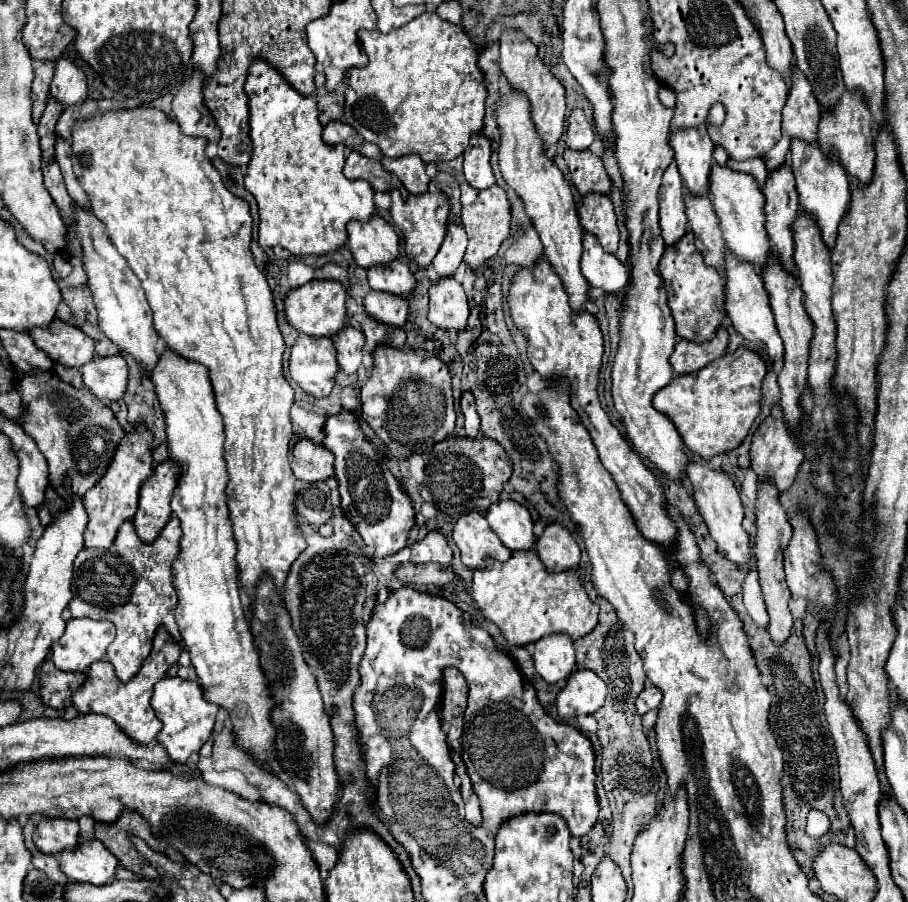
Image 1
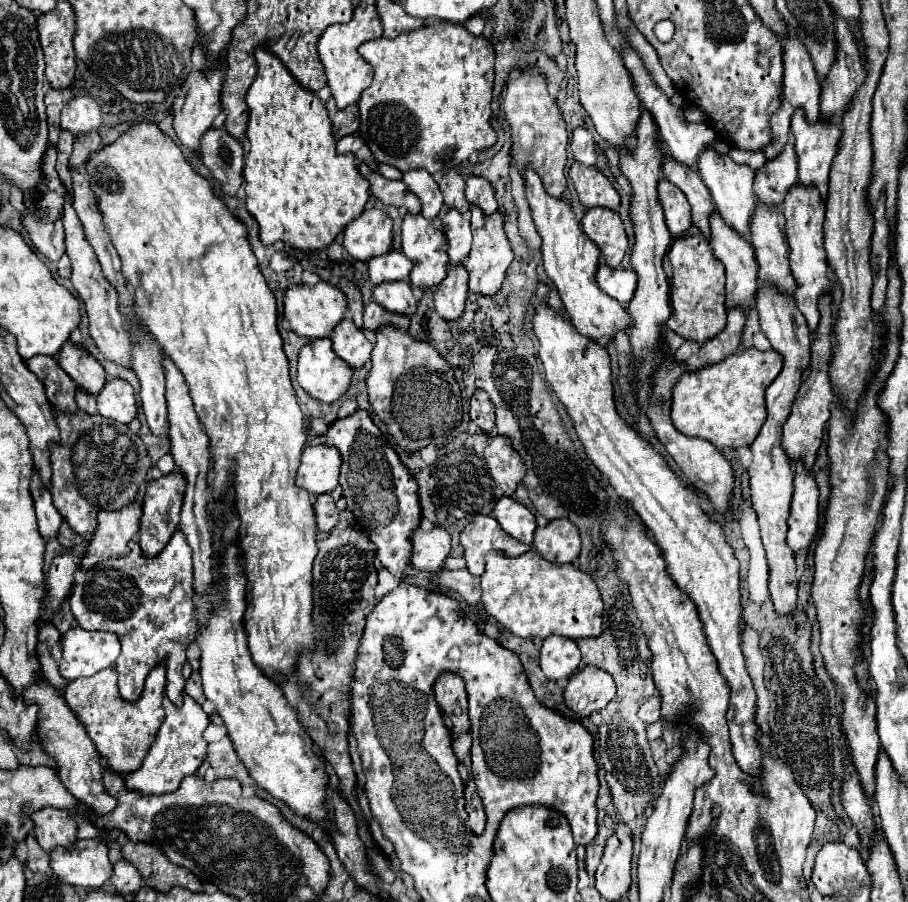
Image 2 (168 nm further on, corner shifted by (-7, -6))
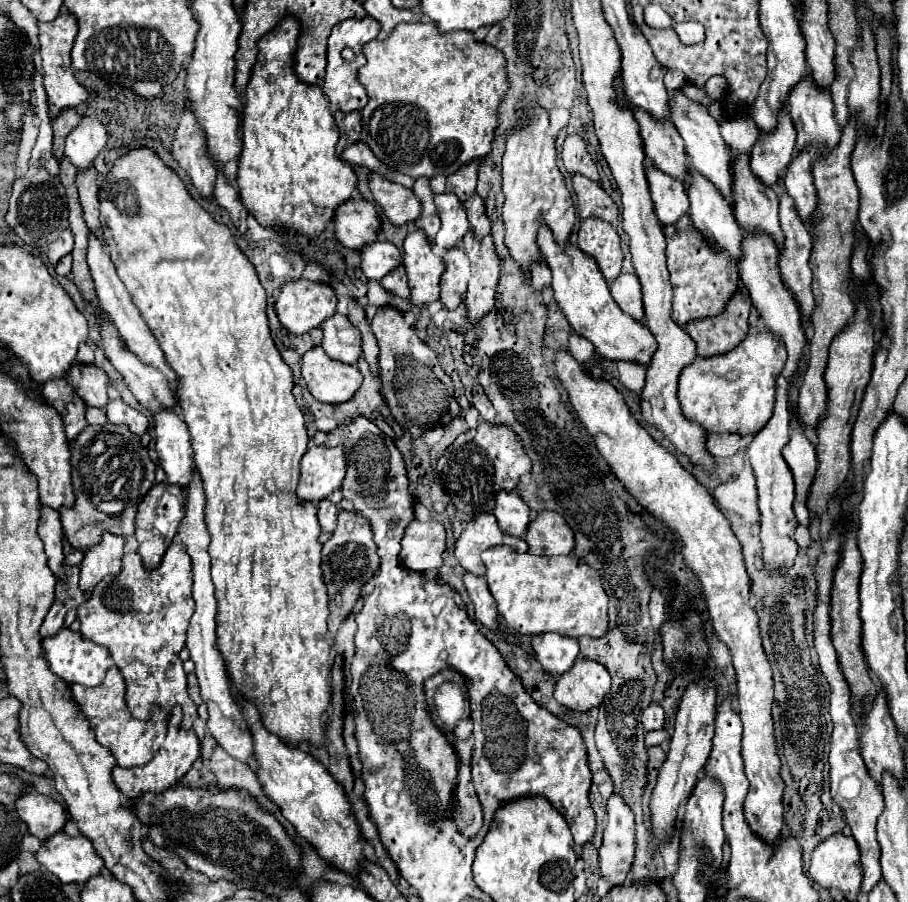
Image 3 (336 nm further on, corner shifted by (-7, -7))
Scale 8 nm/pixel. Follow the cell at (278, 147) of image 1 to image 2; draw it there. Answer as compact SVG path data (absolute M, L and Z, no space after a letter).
M257 49L257 77L251 83L245 101L249 105L249 155L245 159L243 177L247 181L247 209L259 223L261 243L273 245L277 241L289 243L299 251L323 251L339 233L345 231L347 223L357 219L369 201L369 183L355 167L351 153L339 155L335 151L335 139L331 135L331 119L323 101L293 81L293 75L285 65L269 51Z

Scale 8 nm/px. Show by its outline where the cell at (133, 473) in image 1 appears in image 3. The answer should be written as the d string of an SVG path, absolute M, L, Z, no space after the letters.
M107 532L103 540L85 554L81 562L83 592L91 592L91 588L95 588L99 580L103 580L103 576L117 576L121 572L123 546L125 546L123 536L113 536Z

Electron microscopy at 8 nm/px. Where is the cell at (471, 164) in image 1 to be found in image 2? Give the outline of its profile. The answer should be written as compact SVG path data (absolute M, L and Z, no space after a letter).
M469 175L469 177L467 177L465 197L467 197L467 201L469 201L471 205L481 207L485 215L491 215L491 213L497 209L495 191L493 191L491 183L487 183L487 179L483 179L481 175Z

